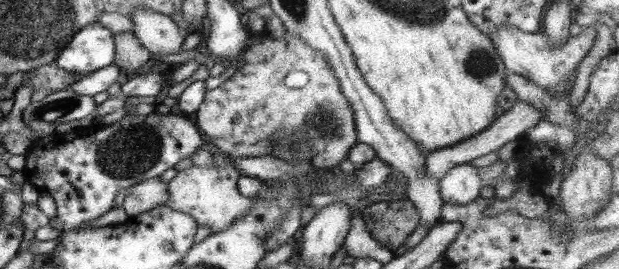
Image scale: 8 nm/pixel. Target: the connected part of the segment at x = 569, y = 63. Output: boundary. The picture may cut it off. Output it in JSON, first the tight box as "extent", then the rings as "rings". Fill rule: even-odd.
{"extent":[487,23,596,94],"rings":[[[502,23],[499,27],[494,27],[487,34],[495,44],[496,50],[503,60],[506,72],[515,73],[528,78],[529,81],[543,88],[545,92],[553,94],[553,88],[557,83],[561,84],[569,74],[575,72],[585,56],[589,53],[591,46],[596,40],[596,29],[592,26],[584,27],[581,34],[565,39],[564,44],[552,46],[550,37],[545,33],[527,33],[508,23]]]}

